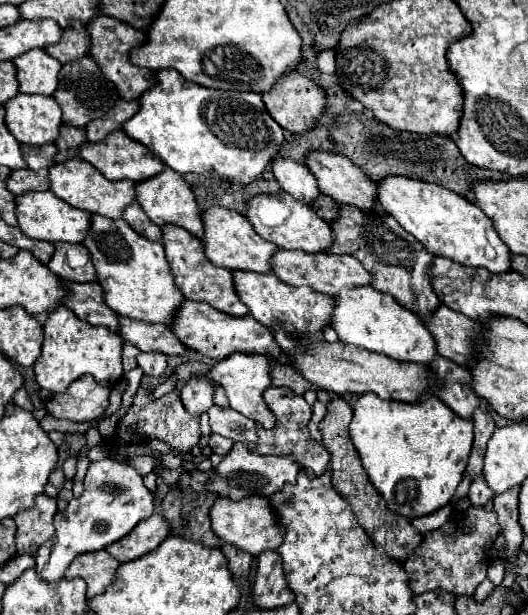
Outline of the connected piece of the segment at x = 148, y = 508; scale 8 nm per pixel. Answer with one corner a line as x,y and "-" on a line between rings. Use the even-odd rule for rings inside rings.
98,460
92,462
86,478
84,478
84,492
80,498
72,498
68,502
68,508
64,512
58,512
54,516
54,526
56,534
50,540
50,544
43,544
37,550
35,556
35,569
40,578
48,584
58,584
72,560
78,554
86,552
98,552
104,550
106,546
114,544
122,536
126,536
140,520
152,516
154,512
154,502
152,494
142,482
142,476
128,466
126,462
116,462
116,460
-
104,484
114,484
118,488
116,494
104,492

